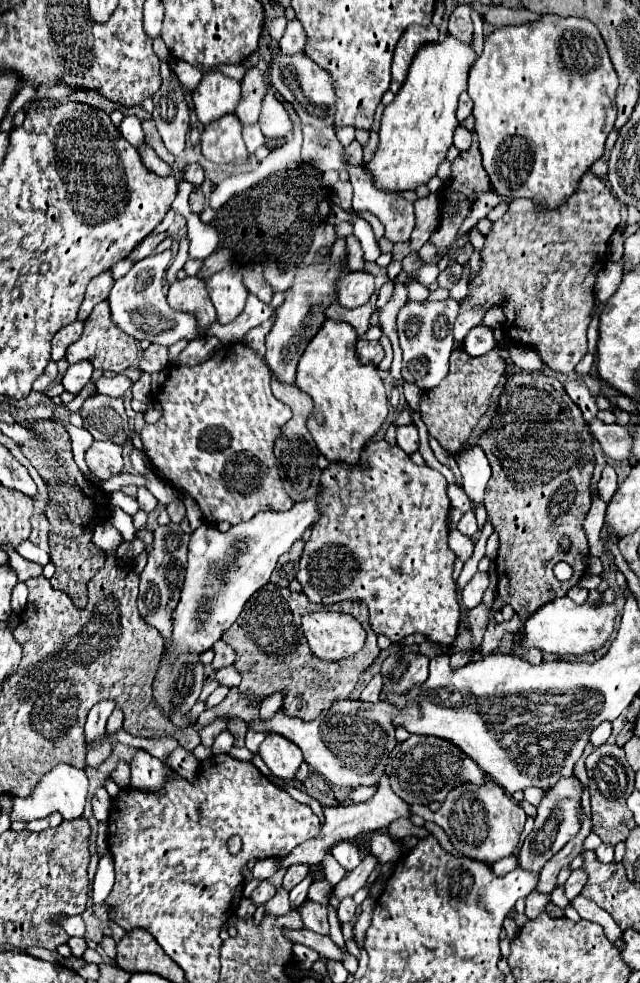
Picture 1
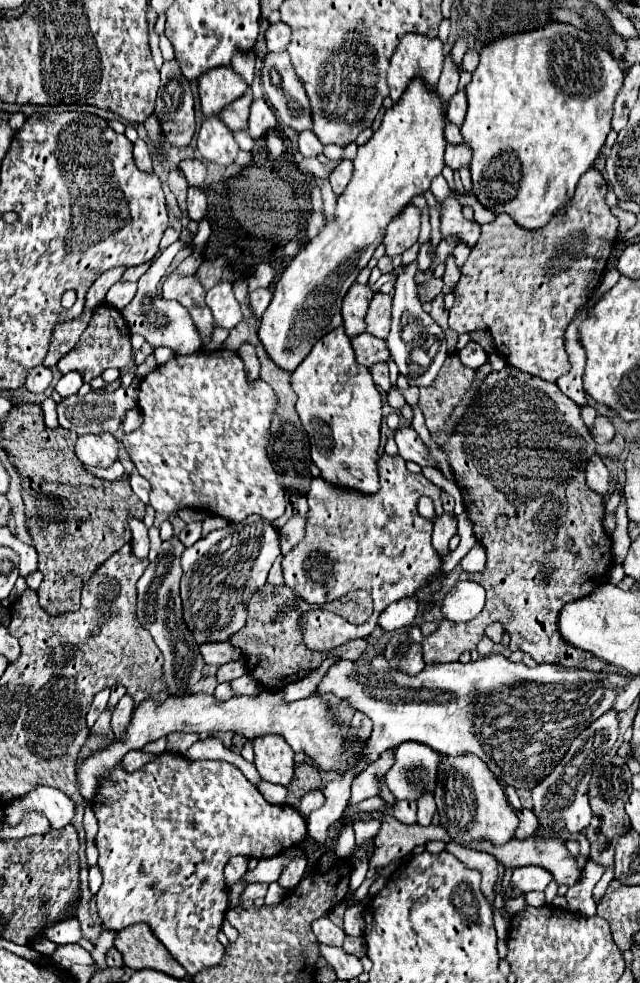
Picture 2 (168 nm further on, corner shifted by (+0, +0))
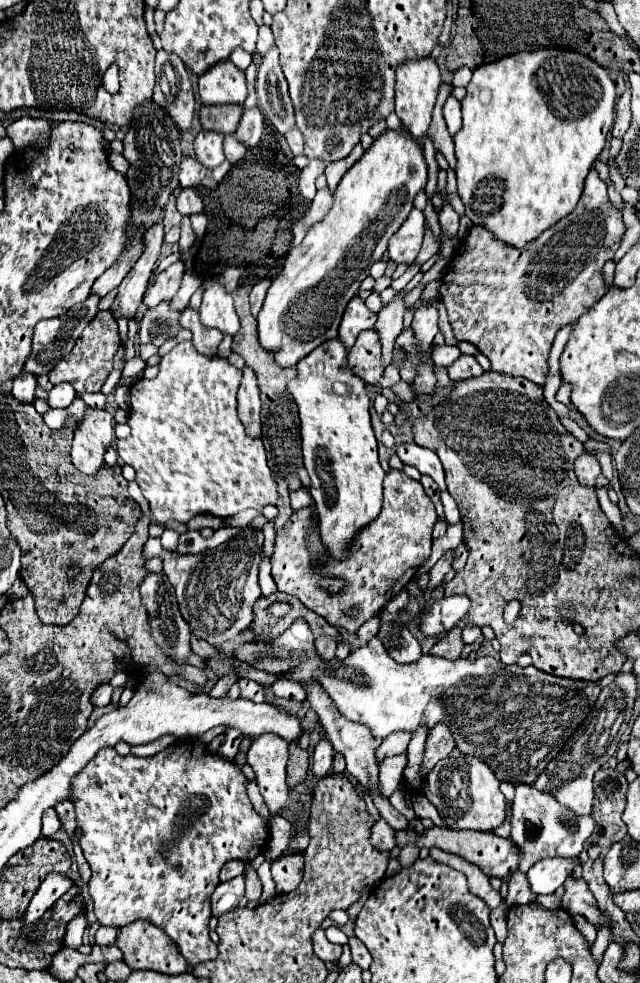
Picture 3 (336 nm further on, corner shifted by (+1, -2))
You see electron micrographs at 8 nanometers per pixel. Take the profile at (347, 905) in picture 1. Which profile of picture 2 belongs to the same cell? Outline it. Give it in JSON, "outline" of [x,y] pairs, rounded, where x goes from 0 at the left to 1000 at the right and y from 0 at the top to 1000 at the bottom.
{"outline":[[[553,921],[553,923],[541,925],[541,931],[538,931],[538,947],[541,947],[541,951],[563,953],[569,949],[572,939],[566,935],[566,927],[569,927],[566,921]]]}

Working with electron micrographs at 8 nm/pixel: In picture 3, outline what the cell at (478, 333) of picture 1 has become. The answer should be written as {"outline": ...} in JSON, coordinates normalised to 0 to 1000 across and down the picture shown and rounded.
{"outline":[[[720,361],[714,367],[708,367],[702,371],[702,384],[708,388],[723,388],[733,384],[745,384],[752,379],[755,379],[755,375],[739,361]]]}

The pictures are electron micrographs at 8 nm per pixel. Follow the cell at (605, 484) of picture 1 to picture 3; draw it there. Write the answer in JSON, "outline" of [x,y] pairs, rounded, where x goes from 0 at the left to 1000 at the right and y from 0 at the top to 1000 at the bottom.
{"outline":[[[911,461],[908,465],[902,465],[902,469],[898,469],[898,483],[902,483],[908,493],[927,495],[933,485],[936,485],[936,481],[939,481],[939,473],[936,473],[930,463]]]}

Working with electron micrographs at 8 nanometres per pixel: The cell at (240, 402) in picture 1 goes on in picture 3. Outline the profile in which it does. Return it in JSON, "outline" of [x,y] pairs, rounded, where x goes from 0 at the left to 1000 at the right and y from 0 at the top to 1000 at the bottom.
{"outline":[[[286,347],[277,353],[270,353],[252,365],[252,377],[248,377],[248,381],[242,386],[217,386],[205,394],[205,412],[202,412],[202,426],[198,426],[198,430],[205,432],[205,445],[183,449],[183,461],[192,467],[192,471],[202,471],[214,479],[211,489],[217,491],[223,506],[233,510],[236,524],[242,526],[245,532],[261,532],[264,528],[273,528],[280,532],[292,532],[298,526],[305,526],[311,522],[330,522],[330,524],[339,524],[339,526],[361,526],[361,524],[370,524],[373,520],[380,520],[380,518],[398,518],[398,520],[411,522],[411,518],[417,514],[433,512],[433,508],[436,508],[433,489],[430,489],[430,485],[427,485],[427,481],[423,481],[423,477],[417,473],[411,447],[408,445],[389,445],[386,438],[383,438],[383,432],[377,430],[373,420],[370,420],[367,402],[370,402],[373,390],[377,390],[377,377],[370,373],[364,373],[358,367],[352,367],[348,363],[339,363],[339,361],[320,363],[302,353],[298,347]]]}

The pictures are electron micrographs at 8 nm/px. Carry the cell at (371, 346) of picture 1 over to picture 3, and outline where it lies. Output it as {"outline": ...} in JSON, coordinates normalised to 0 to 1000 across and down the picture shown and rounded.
{"outline":[[[586,335],[567,337],[555,351],[545,355],[545,373],[573,391],[589,390],[598,384],[602,373],[595,367],[595,349]]]}

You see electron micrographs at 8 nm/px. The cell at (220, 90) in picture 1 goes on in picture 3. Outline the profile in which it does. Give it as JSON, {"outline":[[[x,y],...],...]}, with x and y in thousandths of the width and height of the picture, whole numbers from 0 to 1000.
{"outline":[[[358,60],[333,66],[311,78],[311,99],[317,107],[380,107],[386,99],[383,74],[370,70]]]}

